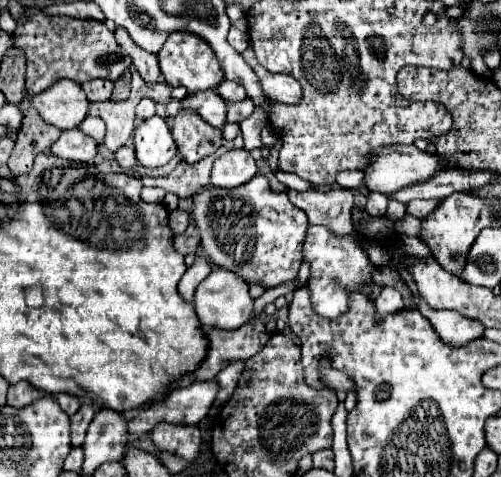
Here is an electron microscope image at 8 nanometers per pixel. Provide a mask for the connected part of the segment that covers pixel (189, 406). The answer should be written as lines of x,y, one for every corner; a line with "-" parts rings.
196,381
196,383
188,385
188,387
178,387
178,389
170,391
164,401
154,403
152,407
140,411
138,415
134,415
134,417
128,421
128,435
130,435
130,439
146,437
148,433
152,433
152,429
154,429
158,423
198,425
198,423
206,417
212,401
214,401
214,397
216,397
216,393
218,393
218,383
216,383
216,381
210,381
210,383
200,383
200,381

